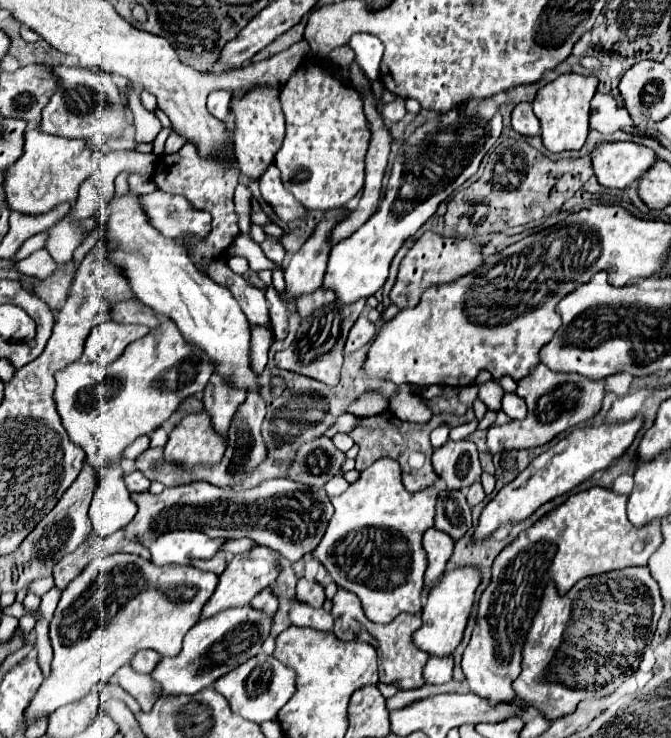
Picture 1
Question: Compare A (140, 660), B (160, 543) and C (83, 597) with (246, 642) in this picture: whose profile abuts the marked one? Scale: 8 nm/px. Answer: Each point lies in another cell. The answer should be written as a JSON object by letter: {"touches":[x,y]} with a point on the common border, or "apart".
{"A":{"touches":[155,666]},"B":"apart","C":{"touches":[182,641]}}

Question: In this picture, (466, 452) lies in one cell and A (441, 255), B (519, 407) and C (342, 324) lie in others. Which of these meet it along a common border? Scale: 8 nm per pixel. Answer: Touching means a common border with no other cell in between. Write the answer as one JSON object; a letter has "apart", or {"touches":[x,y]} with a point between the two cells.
{"A":"apart","B":"apart","C":"apart"}

